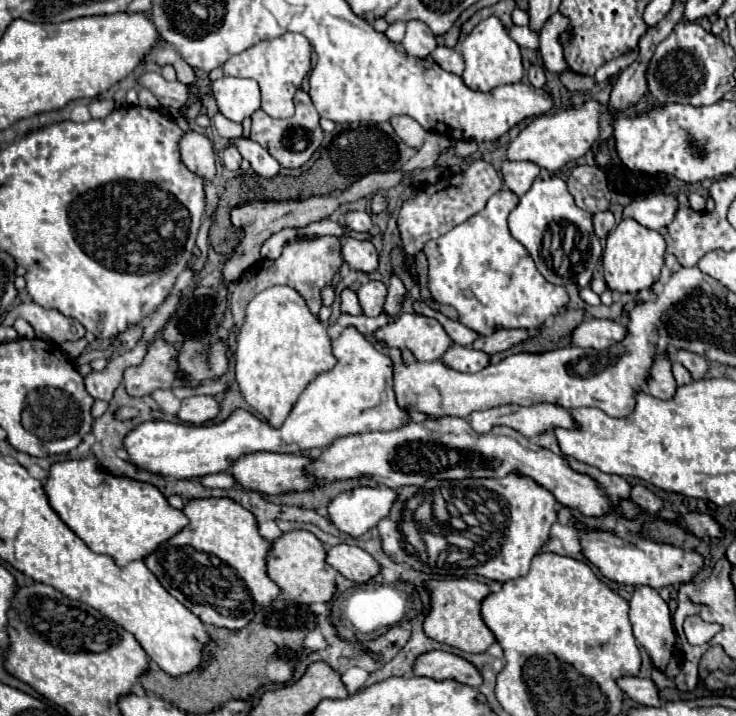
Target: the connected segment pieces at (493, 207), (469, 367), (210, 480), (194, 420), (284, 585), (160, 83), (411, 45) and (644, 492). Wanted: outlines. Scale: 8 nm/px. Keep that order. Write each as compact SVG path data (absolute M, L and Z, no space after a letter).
M506 188L498 190L488 198L488 204L482 212L470 216L466 222L454 226L446 234L442 234L436 240L430 240L424 246L424 254L428 258L428 288L434 300L442 304L450 304L458 310L460 322L468 328L476 330L480 336L488 336L496 330L508 330L508 328L536 328L542 326L548 318L550 306L552 306L552 290L554 298L558 292L558 308L568 304L568 294L562 286L550 284L534 266L532 256L516 238L512 238L508 230L508 214L516 208L518 196Z
M452 346L444 356L442 362L458 372L480 372L490 364L490 354L484 354L482 350L474 350L470 346Z
M226 472L202 476L198 482L200 482L202 486L206 486L206 488L232 488L232 486L236 486L236 482L232 480L232 476L226 474Z
M190 396L182 400L182 408L178 412L178 418L188 424L206 424L214 420L220 412L220 404L214 396Z
M294 530L272 544L272 550L268 554L268 574L284 594L300 604L330 602L336 594L338 572L326 562L326 556L328 554L324 544L312 532Z
M144 72L138 78L138 86L150 90L162 108L180 108L188 102L188 90L182 82L164 80L158 72Z
M410 20L408 28L406 28L406 36L402 40L402 46L406 48L406 52L410 56L416 58L426 58L432 54L432 50L438 46L436 38L432 34L432 30L428 30L428 26L420 20Z
M640 484L632 486L632 500L652 516L658 516L658 512L664 508L664 502L652 490L648 490L646 486L640 486Z

